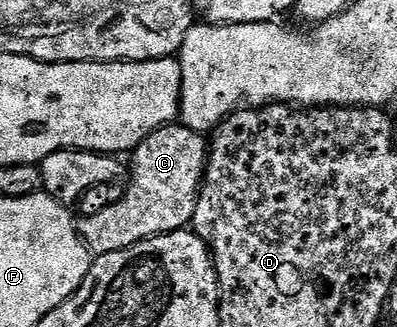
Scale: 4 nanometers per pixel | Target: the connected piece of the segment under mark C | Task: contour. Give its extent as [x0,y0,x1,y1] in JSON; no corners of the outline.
[77,124,208,255]

